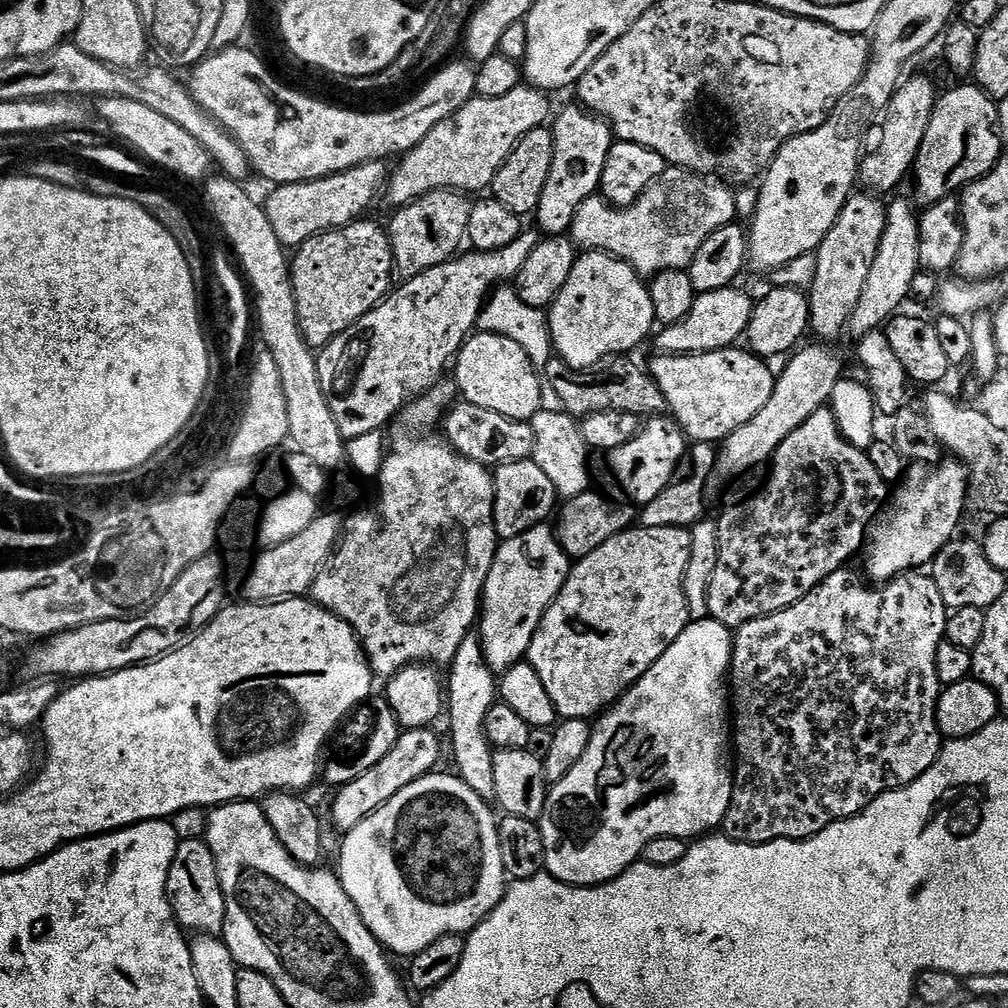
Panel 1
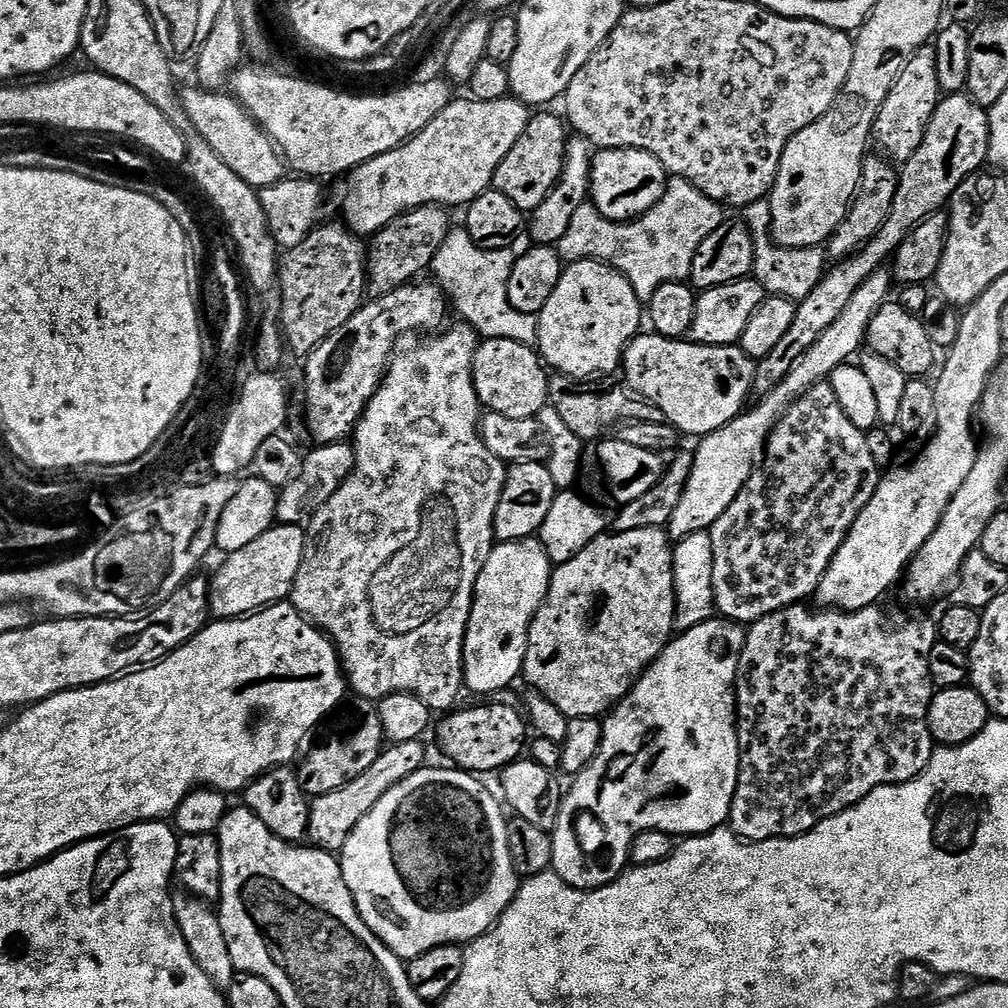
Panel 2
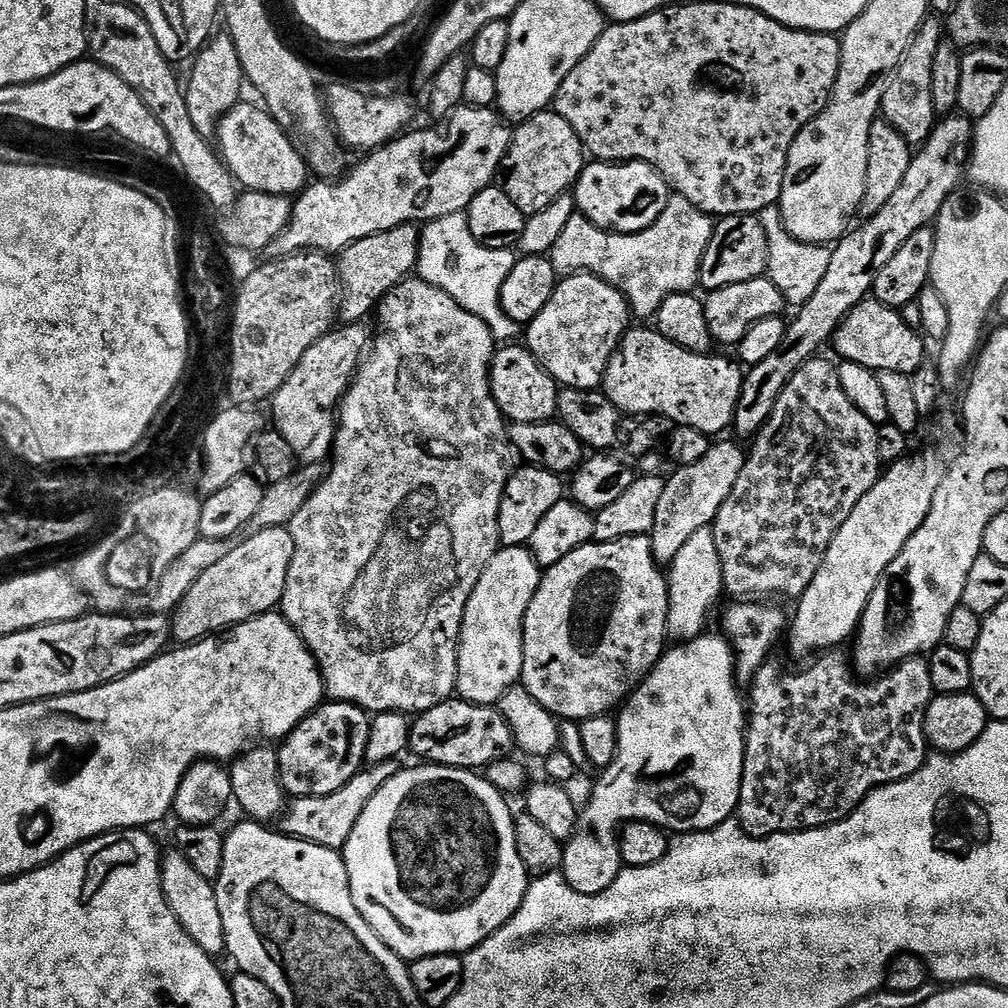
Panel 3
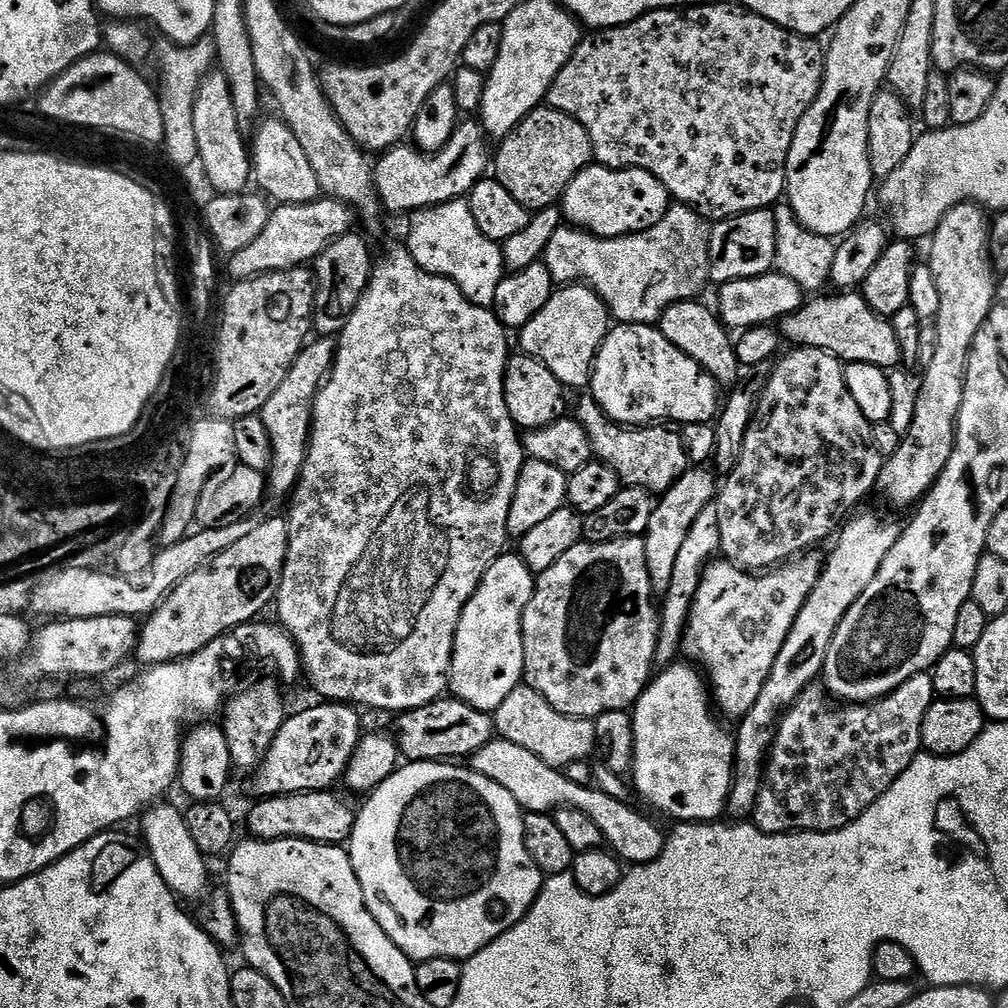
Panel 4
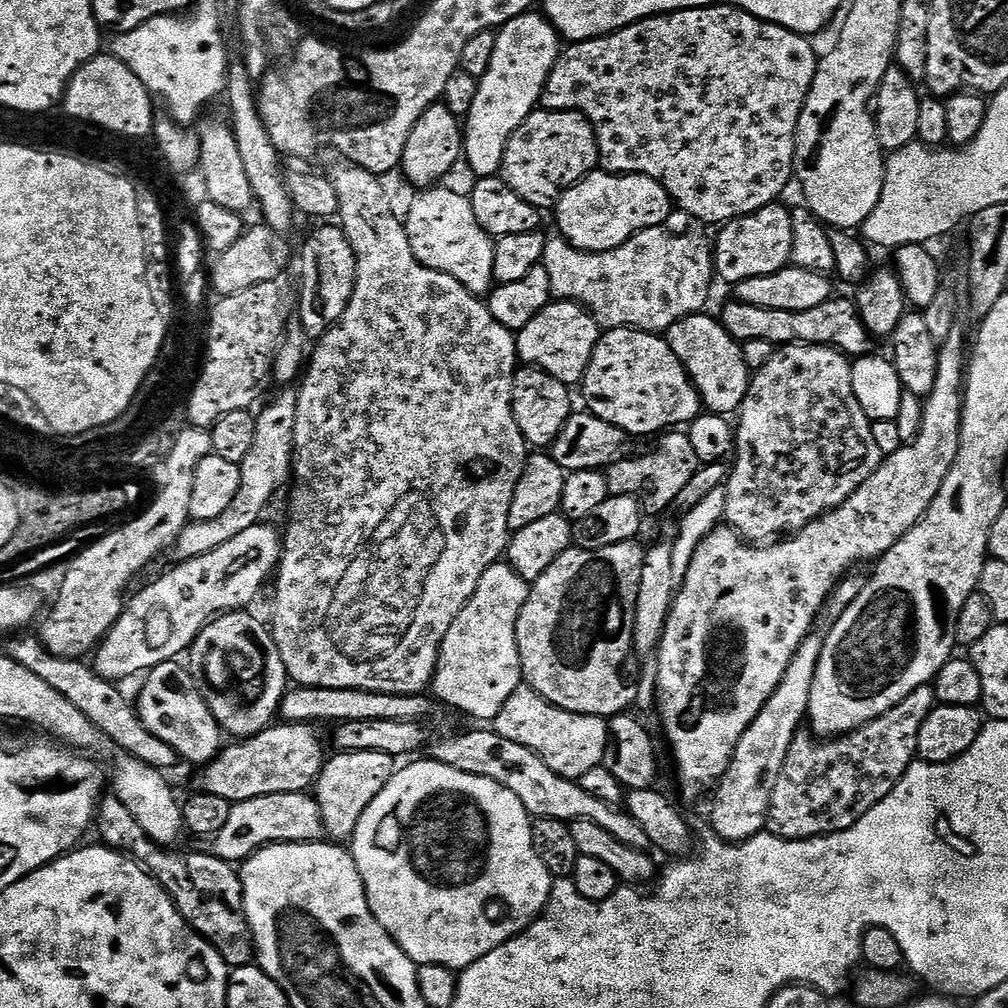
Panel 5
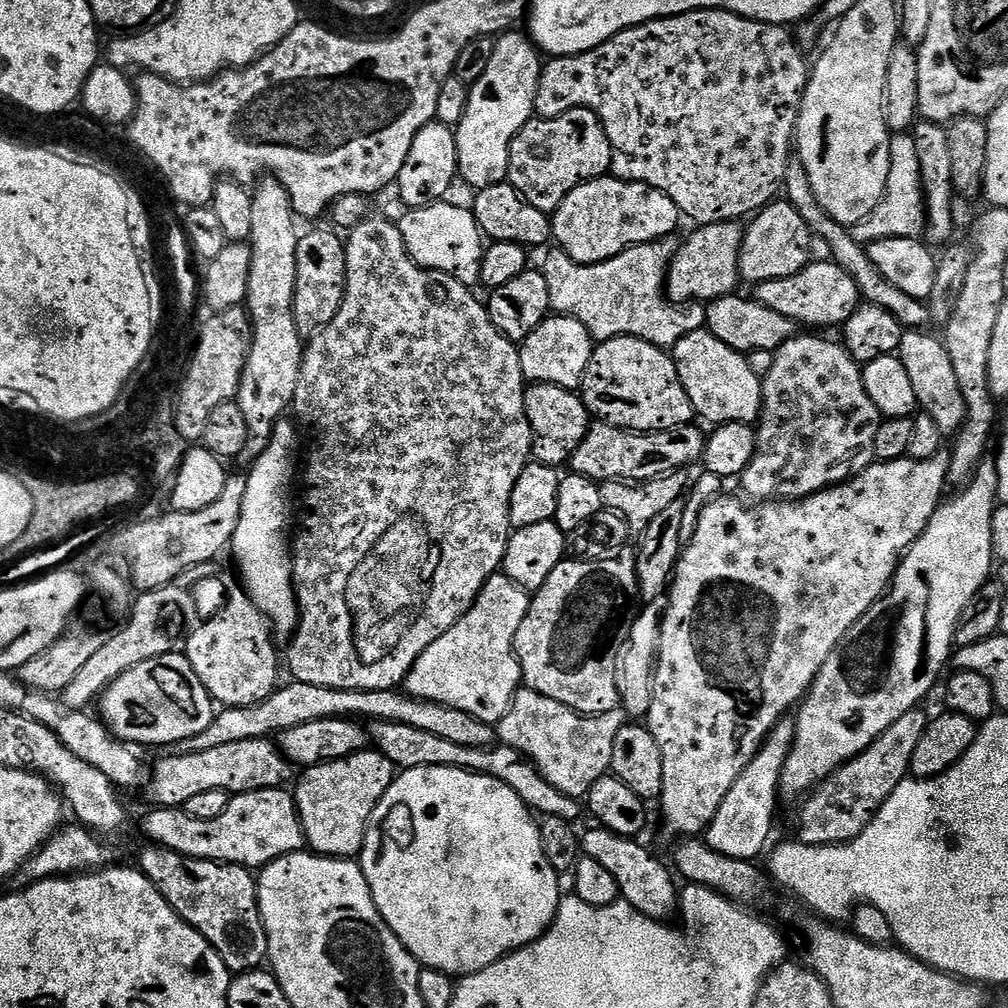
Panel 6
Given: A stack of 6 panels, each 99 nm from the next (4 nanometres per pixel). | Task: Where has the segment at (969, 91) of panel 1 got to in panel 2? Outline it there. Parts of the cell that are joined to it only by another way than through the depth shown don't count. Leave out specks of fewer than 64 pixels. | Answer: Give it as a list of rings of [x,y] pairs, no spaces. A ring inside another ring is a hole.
[[[948,94],[941,99],[940,105],[934,110],[934,118],[930,118],[930,126],[926,126],[922,146],[918,146],[918,150],[914,150],[914,158],[910,158],[899,169],[900,181],[898,190],[894,194],[894,206],[890,210],[890,218],[886,218],[882,230],[878,230],[878,234],[874,234],[874,238],[870,238],[870,242],[860,251],[849,256],[847,260],[841,260],[835,266],[829,267],[813,292],[796,304],[794,323],[790,326],[790,330],[786,330],[786,335],[778,342],[778,346],[774,346],[774,350],[770,350],[770,354],[766,354],[766,358],[762,358],[756,365],[756,377],[752,383],[753,397],[763,398],[770,395],[780,385],[782,378],[790,374],[790,370],[799,362],[802,354],[806,354],[806,350],[810,350],[810,346],[814,346],[814,342],[818,342],[818,338],[822,338],[822,334],[826,334],[826,330],[834,326],[834,318],[838,318],[838,314],[846,310],[846,302],[854,298],[854,290],[858,290],[858,286],[862,286],[866,278],[881,271],[882,266],[891,261],[898,246],[910,234],[910,230],[914,230],[914,226],[918,226],[928,216],[941,211],[952,199],[954,190],[958,190],[958,186],[962,186],[966,178],[977,175],[985,167],[989,142],[990,126],[988,125],[988,112],[985,109],[978,107],[967,94]]]

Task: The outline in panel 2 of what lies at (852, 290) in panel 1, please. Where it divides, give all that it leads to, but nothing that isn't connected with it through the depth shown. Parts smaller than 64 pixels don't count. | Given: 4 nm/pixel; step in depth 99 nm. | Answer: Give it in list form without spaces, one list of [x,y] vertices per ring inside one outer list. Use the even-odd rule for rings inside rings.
[[[875,154],[865,155],[862,162],[862,174],[860,175],[860,185],[856,188],[856,195],[852,197],[851,204],[848,205],[846,218],[834,230],[832,237],[826,241],[826,252],[833,261],[839,262],[847,260],[849,256],[860,251],[864,245],[882,230],[886,218],[890,218],[890,210],[894,206],[894,194],[898,190],[897,165],[883,155]]]

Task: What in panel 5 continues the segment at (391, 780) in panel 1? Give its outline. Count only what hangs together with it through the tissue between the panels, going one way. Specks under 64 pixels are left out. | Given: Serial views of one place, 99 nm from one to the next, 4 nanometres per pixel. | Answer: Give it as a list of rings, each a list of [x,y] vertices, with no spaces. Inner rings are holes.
[[[291,792],[290,794],[262,794],[258,798],[250,798],[233,803],[230,810],[230,819],[226,826],[211,837],[211,855],[220,860],[229,862],[243,862],[253,856],[259,848],[265,848],[268,844],[306,844],[320,842],[325,839],[324,823],[322,822],[322,810],[318,806],[315,795],[308,792]]]

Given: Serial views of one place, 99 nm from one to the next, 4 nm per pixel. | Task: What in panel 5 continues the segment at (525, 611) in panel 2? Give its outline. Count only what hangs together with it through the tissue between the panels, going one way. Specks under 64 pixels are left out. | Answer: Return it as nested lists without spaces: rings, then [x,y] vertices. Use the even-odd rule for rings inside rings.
[[[507,562],[491,564],[486,574],[482,574],[478,586],[472,589],[472,597],[466,602],[462,614],[454,618],[454,626],[450,626],[440,647],[440,655],[436,658],[436,672],[432,676],[430,688],[441,705],[449,704],[450,707],[457,708],[476,720],[492,722],[502,710],[503,704],[522,684],[516,623],[518,614],[522,614],[522,606],[526,606],[529,587],[529,581],[523,580]]]

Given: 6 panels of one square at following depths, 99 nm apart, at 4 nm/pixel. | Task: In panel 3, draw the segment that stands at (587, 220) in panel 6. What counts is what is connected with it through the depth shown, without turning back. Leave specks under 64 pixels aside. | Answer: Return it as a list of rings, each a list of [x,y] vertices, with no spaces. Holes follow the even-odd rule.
[[[641,160],[588,162],[576,180],[574,195],[577,213],[594,226],[608,232],[641,232],[666,210],[670,189],[661,172]]]

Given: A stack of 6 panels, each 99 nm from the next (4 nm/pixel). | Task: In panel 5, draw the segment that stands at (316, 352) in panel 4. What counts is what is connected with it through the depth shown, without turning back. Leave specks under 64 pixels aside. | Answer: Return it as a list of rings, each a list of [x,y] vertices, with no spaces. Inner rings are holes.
[[[284,390],[280,397],[273,404],[265,406],[256,416],[256,429],[254,430],[254,446],[250,446],[250,454],[240,463],[240,489],[234,496],[234,502],[226,508],[225,513],[218,514],[218,518],[213,520],[192,520],[182,530],[182,534],[175,542],[175,547],[180,548],[178,554],[180,560],[198,558],[202,554],[210,554],[210,550],[218,550],[218,546],[230,542],[230,538],[238,538],[242,530],[250,530],[255,524],[261,523],[264,511],[268,508],[268,503],[272,500],[272,495],[283,486],[289,483],[290,477],[294,472],[294,418],[296,417],[296,392]]]

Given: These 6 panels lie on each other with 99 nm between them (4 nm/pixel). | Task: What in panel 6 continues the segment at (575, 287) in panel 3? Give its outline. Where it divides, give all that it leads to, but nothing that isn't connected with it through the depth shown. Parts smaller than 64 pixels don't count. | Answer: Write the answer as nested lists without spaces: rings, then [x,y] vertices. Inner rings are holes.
[[[550,314],[519,345],[522,374],[532,384],[553,384],[563,388],[579,389],[584,381],[586,366],[592,357],[594,341],[590,330],[578,318]]]

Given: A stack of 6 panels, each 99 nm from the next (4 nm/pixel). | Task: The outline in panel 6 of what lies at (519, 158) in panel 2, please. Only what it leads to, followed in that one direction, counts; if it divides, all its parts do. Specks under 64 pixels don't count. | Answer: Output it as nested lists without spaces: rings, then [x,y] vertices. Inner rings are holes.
[[[570,108],[549,120],[533,118],[522,126],[510,146],[507,183],[512,184],[514,190],[518,190],[518,194],[530,202],[530,206],[538,206],[538,210],[551,214],[558,210],[570,190],[587,180],[599,180],[600,177],[609,175],[611,170],[612,147],[610,138],[606,138],[604,124],[588,108]]]

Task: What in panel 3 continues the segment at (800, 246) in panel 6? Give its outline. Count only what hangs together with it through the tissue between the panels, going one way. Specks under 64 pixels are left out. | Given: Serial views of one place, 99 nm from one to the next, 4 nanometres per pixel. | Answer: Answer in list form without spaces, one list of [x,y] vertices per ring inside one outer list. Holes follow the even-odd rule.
[[[759,215],[726,216],[715,221],[710,246],[706,246],[706,254],[700,267],[701,289],[713,292],[726,286],[734,286],[738,282],[759,280],[767,270],[767,238]]]

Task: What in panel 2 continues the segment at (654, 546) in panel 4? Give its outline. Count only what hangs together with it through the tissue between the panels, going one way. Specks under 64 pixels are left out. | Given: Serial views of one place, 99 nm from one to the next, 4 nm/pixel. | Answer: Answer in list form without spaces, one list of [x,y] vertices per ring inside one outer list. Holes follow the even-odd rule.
[[[881,270],[866,278],[862,286],[854,290],[854,298],[846,302],[846,310],[842,310],[842,314],[834,318],[834,326],[830,326],[826,334],[822,334],[822,338],[818,338],[818,342],[814,342],[814,346],[810,346],[810,350],[802,354],[802,358],[792,367],[790,374],[786,374],[780,385],[757,403],[760,404],[757,408],[749,407],[726,426],[714,430],[697,443],[700,445],[696,448],[692,469],[687,469],[678,506],[674,506],[674,514],[666,525],[666,531],[673,541],[677,542],[695,532],[711,529],[712,524],[718,522],[722,514],[726,514],[726,506],[730,506],[730,502],[738,498],[738,490],[746,486],[750,474],[760,463],[765,446],[768,445],[768,435],[774,430],[780,417],[787,412],[788,407],[816,384],[825,383],[835,368],[849,363],[853,359],[852,355],[859,348],[865,347],[870,322],[876,311],[889,303],[888,291],[891,288],[894,288],[891,271]]]

